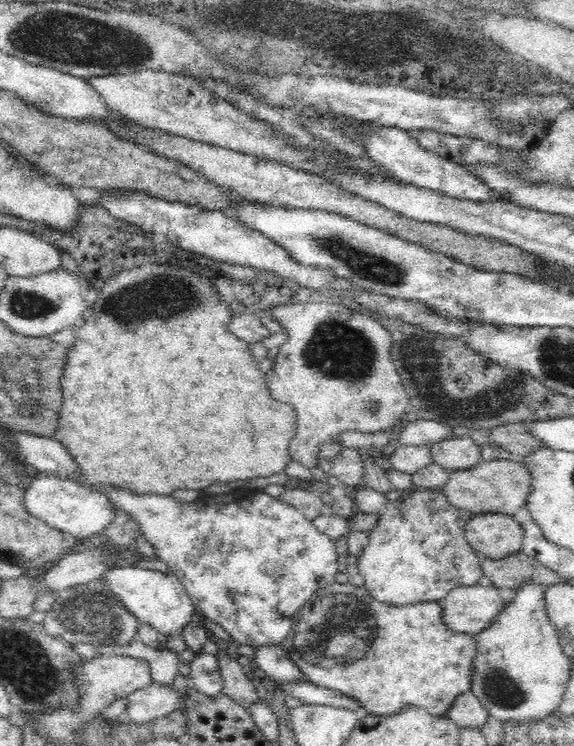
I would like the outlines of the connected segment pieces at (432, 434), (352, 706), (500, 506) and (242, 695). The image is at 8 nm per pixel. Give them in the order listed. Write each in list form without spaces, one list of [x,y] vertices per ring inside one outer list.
[[[416,420],[402,425],[397,434],[398,442],[402,445],[431,445],[442,442],[452,436],[452,430],[446,424],[434,420]]]
[[[298,682],[298,684],[280,683],[280,687],[290,695],[290,697],[299,699],[304,704],[316,704],[334,706],[336,708],[345,708],[360,714],[360,718],[365,718],[372,713],[368,713],[363,705],[352,696],[348,696],[338,690],[325,688],[311,684],[311,682]]]
[[[509,460],[484,461],[470,470],[450,472],[448,482],[439,488],[456,508],[477,513],[512,515],[524,510],[534,484],[534,473],[527,462]]]
[[[218,651],[215,656],[220,661],[220,671],[222,671],[222,677],[225,681],[223,695],[228,696],[244,708],[258,704],[260,694],[254,687],[252,679],[244,673],[238,659],[232,658],[226,651]]]

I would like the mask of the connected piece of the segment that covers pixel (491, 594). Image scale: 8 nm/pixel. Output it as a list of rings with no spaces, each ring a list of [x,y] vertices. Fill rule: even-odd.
[[[496,586],[458,587],[437,601],[443,605],[443,621],[454,632],[478,635],[492,626],[511,602],[511,594]]]

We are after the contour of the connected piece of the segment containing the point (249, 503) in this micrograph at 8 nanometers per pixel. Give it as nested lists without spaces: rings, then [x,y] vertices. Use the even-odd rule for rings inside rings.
[[[100,485],[97,488],[100,493],[104,493],[108,500],[116,509],[124,511],[124,514],[130,515],[138,526],[141,534],[154,546],[154,558],[162,560],[168,565],[170,572],[174,573],[190,600],[196,606],[198,612],[210,620],[214,620],[216,624],[220,624],[231,638],[238,644],[246,644],[253,648],[278,647],[280,642],[290,635],[292,629],[296,626],[296,614],[316,592],[336,583],[336,574],[338,574],[338,552],[336,552],[336,544],[334,539],[320,532],[313,520],[308,520],[307,516],[300,512],[300,509],[294,508],[292,505],[286,504],[279,497],[272,497],[264,492],[252,492],[246,487],[230,488],[224,494],[217,494],[211,498],[204,500],[195,500],[191,503],[182,503],[172,496],[156,496],[156,494],[132,494],[130,490],[122,490],[122,488],[112,488],[112,485]]]

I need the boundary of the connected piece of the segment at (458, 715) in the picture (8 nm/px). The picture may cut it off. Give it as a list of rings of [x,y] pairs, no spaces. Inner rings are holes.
[[[466,692],[456,700],[447,717],[460,729],[482,730],[490,718],[490,714],[472,692]]]

